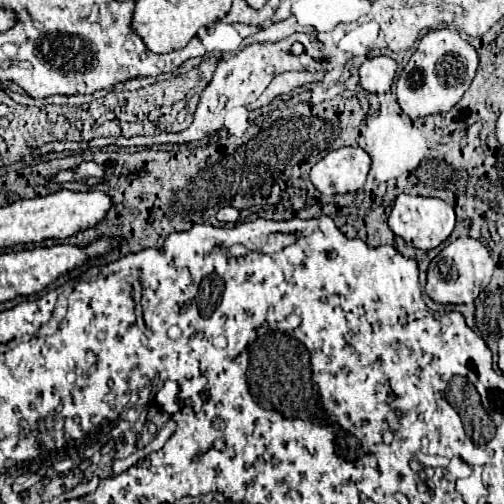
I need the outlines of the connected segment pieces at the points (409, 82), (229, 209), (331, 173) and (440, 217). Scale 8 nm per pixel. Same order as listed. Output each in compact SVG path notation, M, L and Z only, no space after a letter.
M449 28L429 30L421 38L407 66L399 72L397 102L401 110L411 120L451 110L469 88L477 66L479 66L479 58L475 48L467 40L463 40L457 30L449 30Z
M226 206L218 211L216 218L223 224L235 224L240 218L240 211L236 208L233 208L232 206Z
M345 146L319 160L311 168L309 176L321 194L357 192L365 184L369 166L371 158L363 148Z
M399 194L393 210L389 214L389 228L401 236L407 244L421 248L421 250L433 250L441 242L449 238L455 226L455 212L453 208L441 200L441 198L423 198L423 196L409 196L409 194Z

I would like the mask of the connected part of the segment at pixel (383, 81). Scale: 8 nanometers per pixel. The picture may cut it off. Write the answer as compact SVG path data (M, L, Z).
M377 56L373 60L367 60L359 68L363 90L373 92L373 94L381 94L383 88L391 88L395 70L397 70L397 62L393 58Z

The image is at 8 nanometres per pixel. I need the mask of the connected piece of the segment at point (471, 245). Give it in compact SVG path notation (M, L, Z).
M469 236L457 238L431 260L425 292L433 302L439 302L439 304L469 304L489 284L493 268L495 264L489 256L489 250L479 240Z

